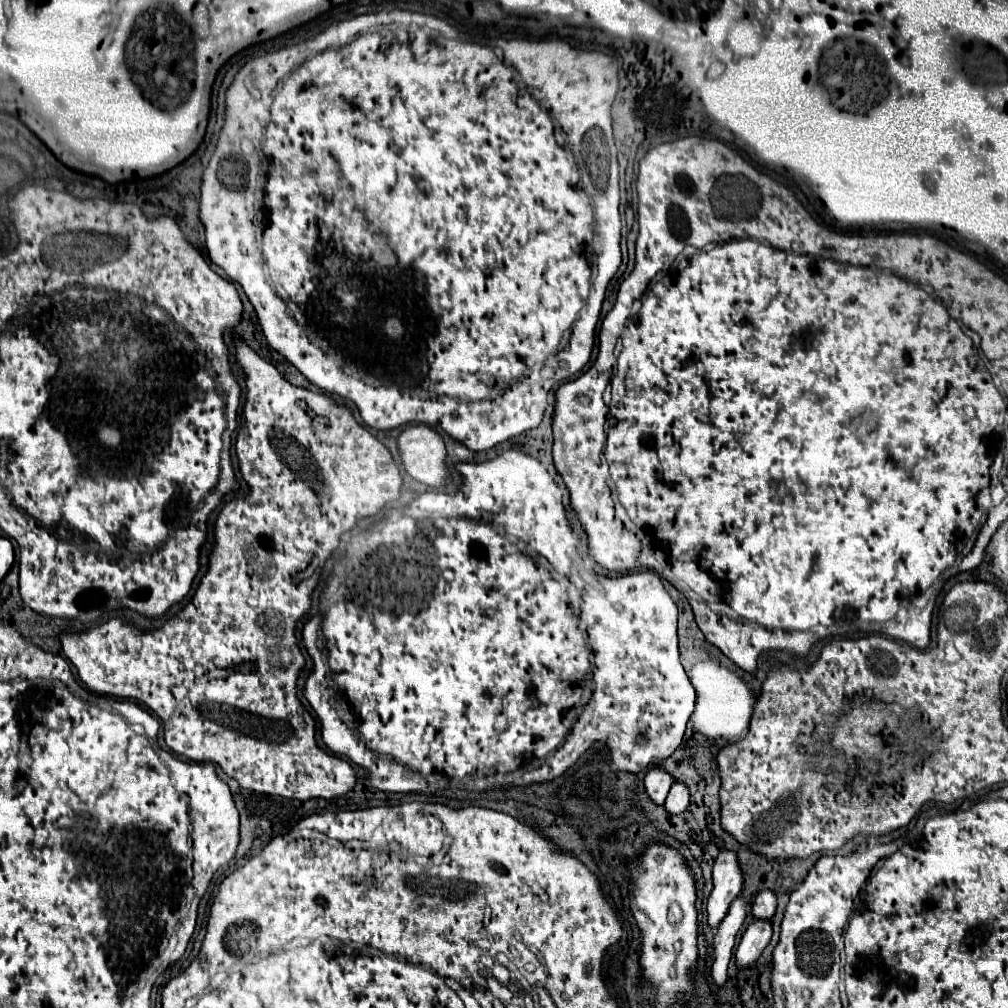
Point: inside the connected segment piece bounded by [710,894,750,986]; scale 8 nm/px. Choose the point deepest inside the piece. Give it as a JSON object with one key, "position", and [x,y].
{"position":[724,940]}

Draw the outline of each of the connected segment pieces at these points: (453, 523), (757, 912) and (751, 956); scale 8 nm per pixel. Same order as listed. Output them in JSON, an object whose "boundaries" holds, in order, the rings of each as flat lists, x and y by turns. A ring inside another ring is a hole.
{"boundaries":[[[508,450,500,454,498,458,490,462,459,463,454,466,461,476,466,478,464,486,456,494,444,494,444,498,450,498,450,504,440,508,440,496,430,494,418,496,410,506,388,510,386,516,380,522,374,522,366,532,360,532,354,536,346,546,346,558,336,564,334,576,342,576,340,590,330,600,330,608,326,610,324,618,322,614,312,616,304,630,302,630,302,642,308,650,308,654,314,660,314,670,306,680,304,696,318,714,322,722,322,740,324,744,340,756,348,756,352,762,368,770,370,784,384,792,416,792,416,790,428,790,428,784,424,780,427,777,456,777,456,790,463,788,464,776,502,776,503,781,496,783,494,788,505,787,506,775,509,772,522,774,522,784,530,782,548,782,558,778,564,770,568,770,578,756,584,754,596,740,606,740,610,750,610,762,614,770,626,770,626,772,640,772,650,768,656,762,662,762,668,758,682,742,686,724,694,712,696,692,680,664,678,654,678,636,676,636,676,604,672,602,670,594,666,592,662,580,654,572,634,572,628,576,612,578,596,572,589,562,580,557,580,538,576,536,568,512,562,500,562,490,554,482,554,478,546,472,546,468,532,456,516,450],[562,574,566,576,580,596,580,614,576,616,568,604,566,588,562,590,562,584,554,580,554,576],[580,620,586,626,588,632,588,646,594,654,594,668,592,668,592,684,590,684,590,698,584,704,582,714,578,714,578,706,582,704,582,682,588,680,590,672,590,656,584,638]],[[760,890,754,898,752,916,754,918,772,918,776,912,776,892,774,890]],[[752,920,736,950,738,968,746,968,746,966,754,964,758,960,760,952,770,942,770,938,772,938,772,922,770,920]]]}

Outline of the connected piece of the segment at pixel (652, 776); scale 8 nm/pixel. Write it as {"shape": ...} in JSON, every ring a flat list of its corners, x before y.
{"shape":[[654,766,648,770,646,778,644,778,644,786,646,786,646,792,648,796,656,802,656,804,664,804,666,796,668,796,668,790,670,786,674,784,674,776,660,768,660,766]]}

